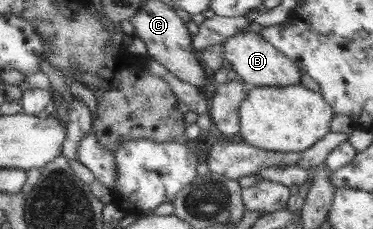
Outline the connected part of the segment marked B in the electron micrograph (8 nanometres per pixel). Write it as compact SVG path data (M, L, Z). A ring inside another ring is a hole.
M240 32L230 38L225 44L224 57L233 66L232 70L249 85L289 86L302 84L303 70L294 59L280 51L268 38L261 33Z

